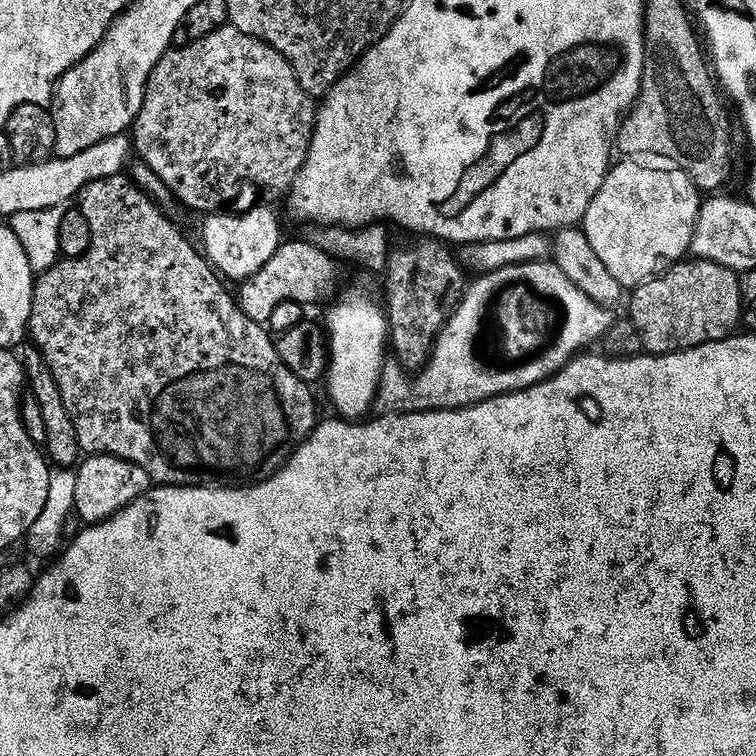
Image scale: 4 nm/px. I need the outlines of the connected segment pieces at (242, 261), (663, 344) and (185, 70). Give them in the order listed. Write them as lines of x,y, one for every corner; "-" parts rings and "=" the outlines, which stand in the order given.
252,208
249,212
232,212
229,216
216,215
220,214
212,214
205,219
209,220
204,224
203,255
225,281
243,282
249,280
251,276
258,274
258,270
262,270
262,266
266,266
266,262
270,262
270,258
274,258
274,254
280,249
282,235
280,236
279,218
268,208
=
688,258
677,262
663,276
635,289
631,296
630,318
638,326
638,334
642,334
644,352
653,356
727,340
742,320
739,275
709,260
=
225,26
214,30
214,34
202,38
198,42
187,44
185,48
173,47
158,62
158,66
154,66
146,86
142,110
134,125
134,133
136,132
136,136
134,135
134,152
137,157
140,155
139,159
147,164
150,170
154,170
156,177
163,182
173,197
177,196
186,207
197,208
198,211
204,212
203,214
219,209
216,207
219,206
220,200
216,196
208,196
211,192
216,192
219,188
224,187
232,188
235,184
242,183
243,180
248,184
253,184
256,188
261,188
264,192
269,192
272,196
284,198
292,191
292,183
298,178
304,163
308,161
310,142
316,129
317,111
317,101
308,96
306,90
302,90
302,86
296,77
296,71
292,69
285,56
278,54
268,44
254,39
253,36
242,34
242,30

